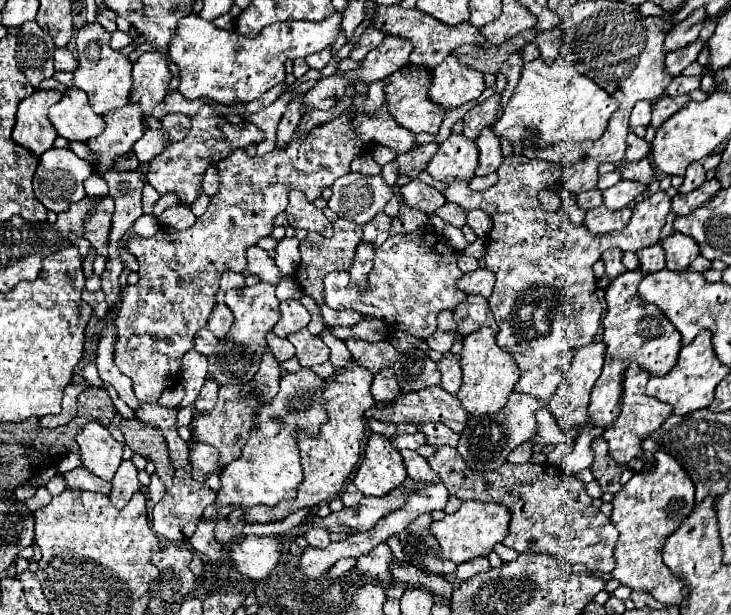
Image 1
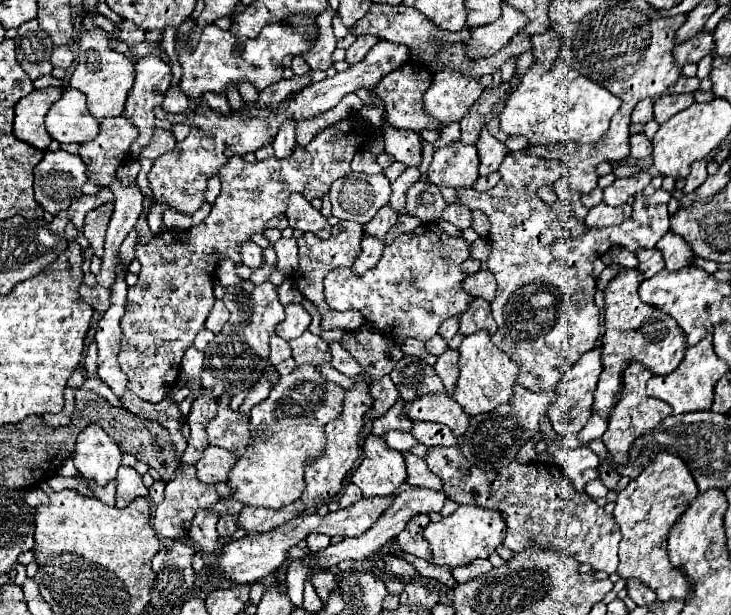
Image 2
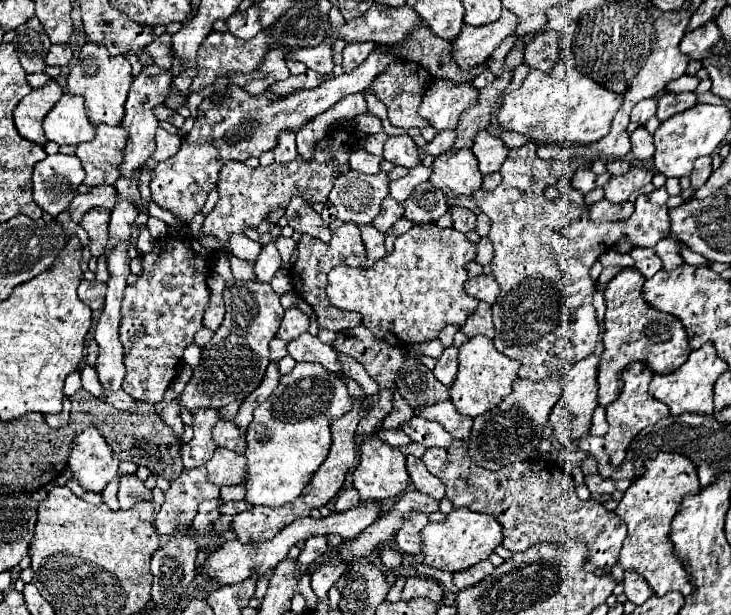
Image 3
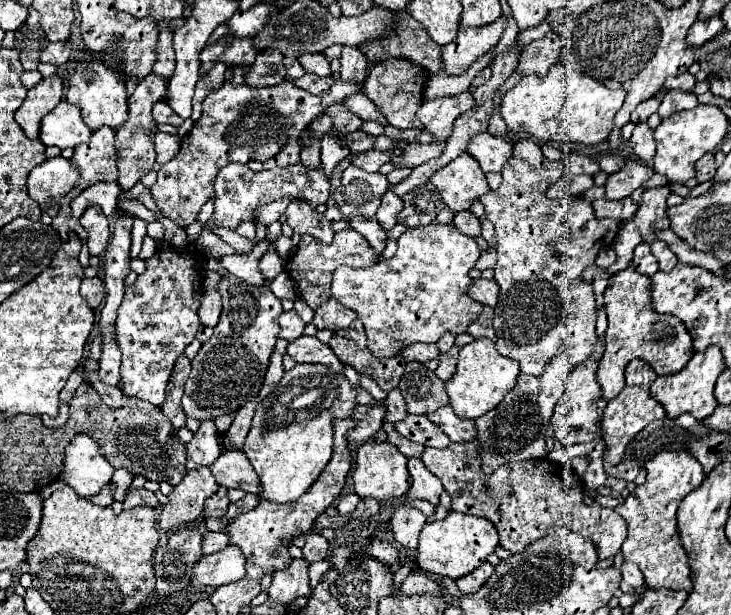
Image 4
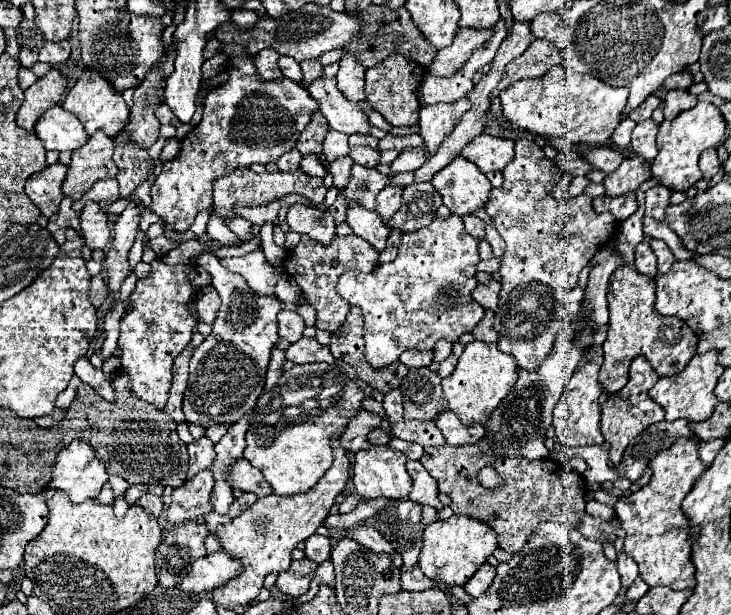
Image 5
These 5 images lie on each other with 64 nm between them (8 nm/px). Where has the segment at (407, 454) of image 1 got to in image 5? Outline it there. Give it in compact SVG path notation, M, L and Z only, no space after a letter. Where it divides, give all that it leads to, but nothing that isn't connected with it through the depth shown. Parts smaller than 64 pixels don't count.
M408 460L406 470L408 470L408 474L414 480L414 488L408 494L408 498L414 500L414 502L418 502L418 504L428 504L428 506L434 506L436 510L440 510L442 502L438 500L438 484L426 472L426 468L418 460Z

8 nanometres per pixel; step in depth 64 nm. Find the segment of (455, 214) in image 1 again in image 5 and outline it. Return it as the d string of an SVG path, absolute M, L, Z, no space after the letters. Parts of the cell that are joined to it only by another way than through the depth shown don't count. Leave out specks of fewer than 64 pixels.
M466 214L466 216L462 216L462 220L464 220L464 228L466 228L466 232L468 232L470 236L474 236L474 238L478 238L478 240L484 238L484 226L486 226L486 224L484 224L478 216Z

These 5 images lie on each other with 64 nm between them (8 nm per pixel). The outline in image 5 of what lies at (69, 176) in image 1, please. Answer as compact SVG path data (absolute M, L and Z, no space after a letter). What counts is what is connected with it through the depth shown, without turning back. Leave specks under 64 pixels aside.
M56 162L52 166L46 166L44 170L32 174L26 180L26 194L28 198L40 208L40 212L50 218L58 212L58 204L64 198L62 184L66 178L68 166L62 162Z

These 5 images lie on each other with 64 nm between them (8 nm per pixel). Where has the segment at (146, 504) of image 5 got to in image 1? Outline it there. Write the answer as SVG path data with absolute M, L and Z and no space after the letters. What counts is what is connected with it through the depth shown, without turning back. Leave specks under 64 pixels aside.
M124 460L118 468L118 472L112 478L112 490L110 490L110 502L116 508L124 508L128 504L128 500L132 498L134 492L140 490L140 482L138 482L138 470L130 460Z

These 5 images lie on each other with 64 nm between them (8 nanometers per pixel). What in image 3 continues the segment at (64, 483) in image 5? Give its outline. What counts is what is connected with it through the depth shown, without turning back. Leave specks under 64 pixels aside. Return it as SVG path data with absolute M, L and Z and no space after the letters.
M90 426L74 438L68 466L84 490L102 492L106 484L118 476L118 464L118 458L98 428Z

